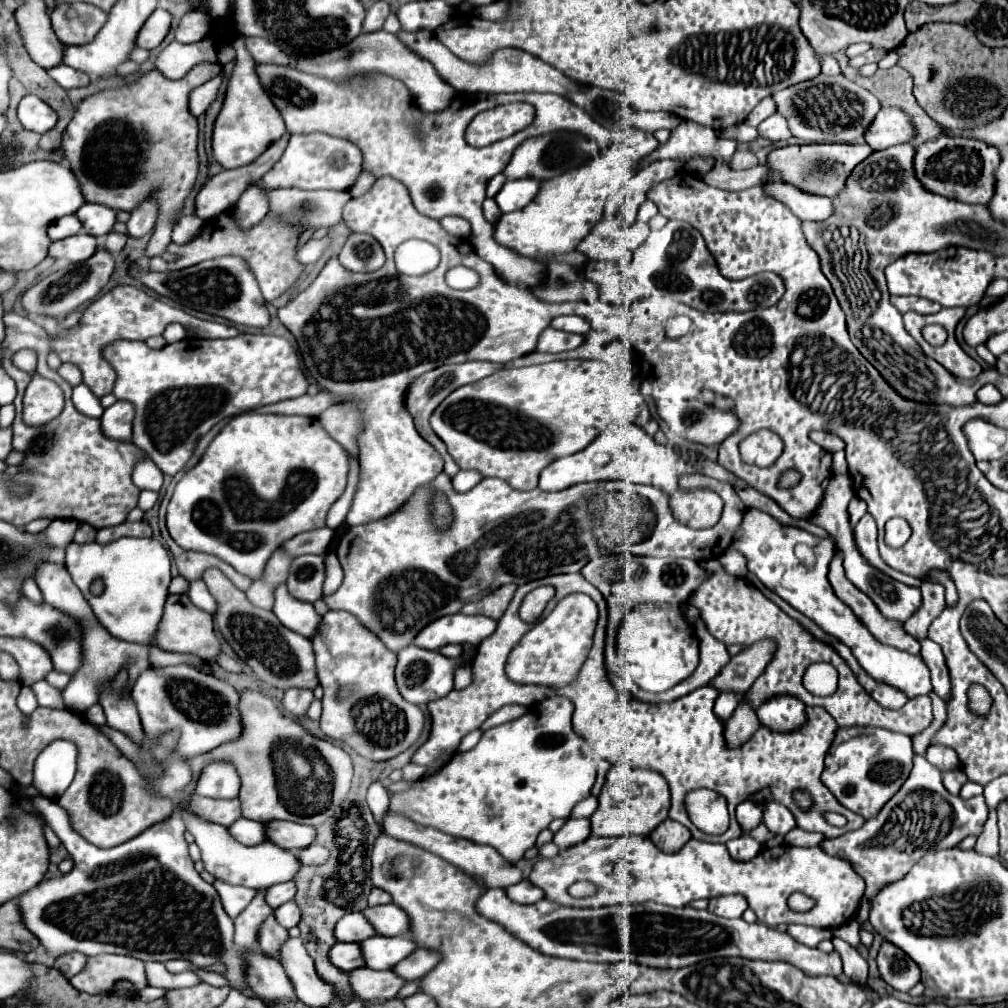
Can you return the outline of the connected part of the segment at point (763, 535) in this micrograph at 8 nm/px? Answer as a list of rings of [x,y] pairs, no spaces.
[[[748,508],[740,524],[740,530],[736,530],[736,538],[732,540],[730,548],[744,554],[748,572],[752,572],[768,590],[772,590],[782,600],[786,600],[792,608],[796,608],[798,612],[814,620],[822,630],[840,638],[842,644],[850,646],[860,666],[874,680],[894,686],[896,690],[904,692],[908,698],[916,698],[932,692],[930,670],[924,664],[924,660],[920,656],[912,656],[892,646],[884,646],[876,642],[876,638],[872,638],[868,628],[832,592],[832,586],[826,578],[828,564],[834,556],[834,542],[830,538],[818,538],[798,526],[780,524],[776,518],[772,518],[762,510]]]

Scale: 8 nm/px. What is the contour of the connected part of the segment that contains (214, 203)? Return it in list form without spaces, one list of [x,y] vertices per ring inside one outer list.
[[[286,134],[284,138],[280,138],[278,142],[274,142],[260,158],[256,158],[256,162],[252,162],[252,164],[248,164],[248,166],[244,166],[244,168],[222,170],[220,174],[212,176],[212,178],[204,184],[204,188],[200,190],[200,194],[196,196],[196,214],[198,214],[202,220],[212,220],[212,218],[220,216],[222,212],[230,212],[230,210],[236,206],[240,194],[242,194],[248,186],[258,184],[258,182],[262,180],[262,176],[276,164],[276,160],[280,160],[280,156],[282,156],[282,152],[284,152],[284,148],[286,148],[288,138],[290,138],[290,134]]]

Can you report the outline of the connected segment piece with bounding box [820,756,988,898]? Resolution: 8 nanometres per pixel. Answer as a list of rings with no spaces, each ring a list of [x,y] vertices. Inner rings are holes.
[[[914,756],[914,768],[908,780],[902,784],[898,794],[894,794],[886,802],[878,816],[866,820],[862,828],[850,834],[832,840],[826,838],[824,842],[820,842],[820,848],[828,856],[848,860],[866,882],[866,898],[872,898],[882,886],[906,876],[924,854],[934,852],[940,846],[954,848],[966,836],[980,836],[986,818],[988,806],[984,802],[984,796],[962,800],[960,796],[948,794],[948,790],[942,784],[942,772],[936,766],[932,766],[924,756]],[[930,802],[934,802],[934,806],[942,806],[942,820],[938,820],[936,810],[926,812],[924,804]]]

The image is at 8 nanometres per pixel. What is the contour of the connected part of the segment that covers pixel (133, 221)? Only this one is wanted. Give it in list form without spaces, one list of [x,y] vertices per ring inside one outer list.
[[[144,202],[142,206],[138,206],[130,220],[128,220],[128,234],[132,238],[142,238],[146,232],[150,232],[154,228],[154,220],[156,220],[156,202]]]

